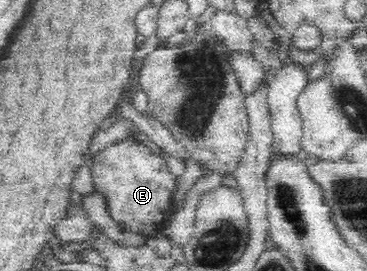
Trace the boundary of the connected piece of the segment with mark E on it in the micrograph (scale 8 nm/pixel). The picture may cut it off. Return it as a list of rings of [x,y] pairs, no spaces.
[[[129,137],[97,152],[92,162],[93,169],[90,171],[93,180],[95,180],[95,192],[101,193],[106,199],[110,217],[117,222],[121,232],[146,237],[160,232],[164,221],[172,211],[172,200],[178,179],[169,171],[166,161],[161,155],[155,155],[148,146],[138,142],[133,137]]]

